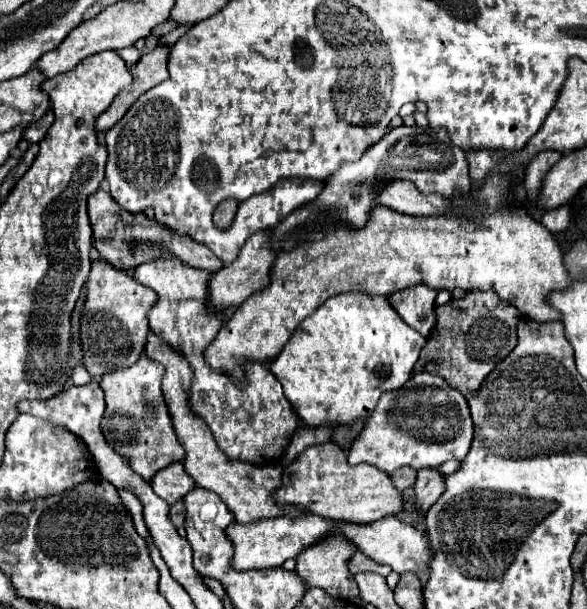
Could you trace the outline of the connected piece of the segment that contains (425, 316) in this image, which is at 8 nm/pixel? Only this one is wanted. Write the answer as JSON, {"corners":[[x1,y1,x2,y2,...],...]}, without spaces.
{"corners":[[421,284,407,290,399,290,387,300,411,328,429,338,435,328,435,298,437,290,429,288,427,284]]}

